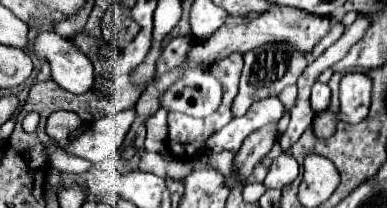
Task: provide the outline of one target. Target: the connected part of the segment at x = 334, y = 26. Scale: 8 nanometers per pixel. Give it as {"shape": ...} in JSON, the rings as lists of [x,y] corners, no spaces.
{"shape":[[[331,19],[331,29],[329,29],[329,33],[319,41],[319,45],[315,47],[315,51],[311,53],[313,57],[319,57],[327,47],[331,47],[341,35],[343,35],[343,31],[345,31],[345,27],[337,21],[337,19]]]}

